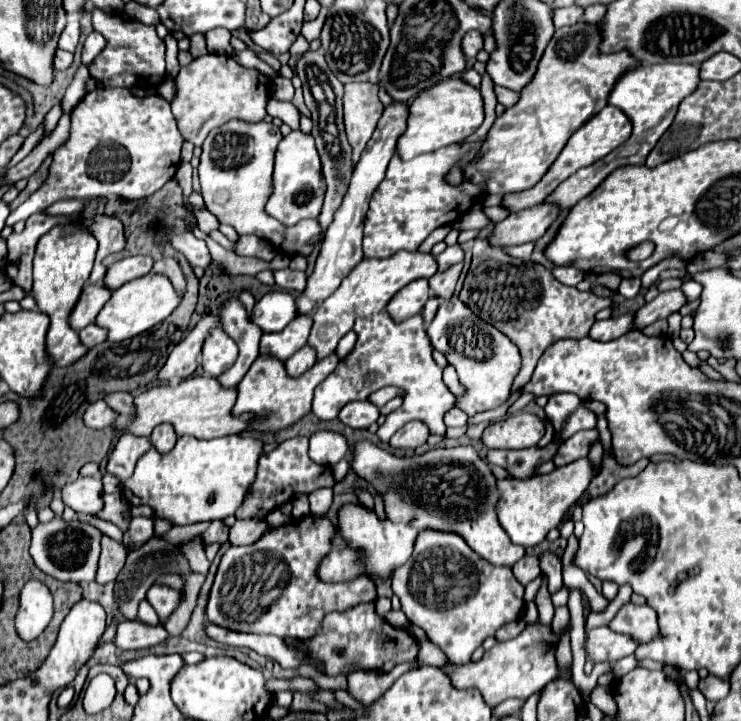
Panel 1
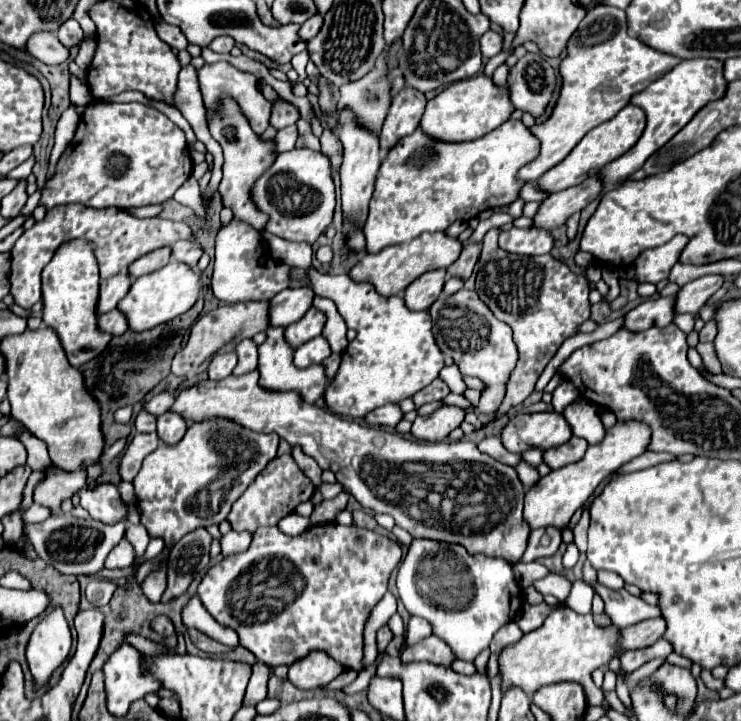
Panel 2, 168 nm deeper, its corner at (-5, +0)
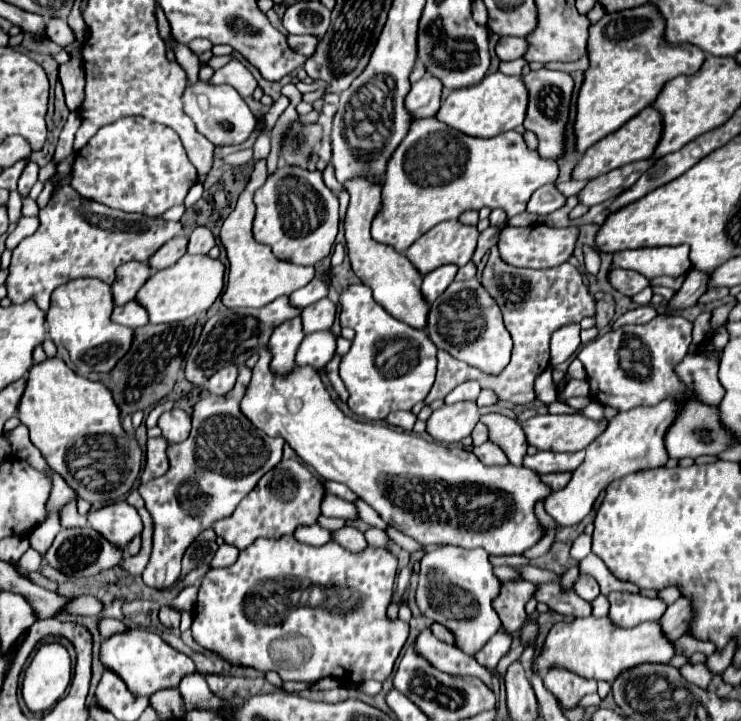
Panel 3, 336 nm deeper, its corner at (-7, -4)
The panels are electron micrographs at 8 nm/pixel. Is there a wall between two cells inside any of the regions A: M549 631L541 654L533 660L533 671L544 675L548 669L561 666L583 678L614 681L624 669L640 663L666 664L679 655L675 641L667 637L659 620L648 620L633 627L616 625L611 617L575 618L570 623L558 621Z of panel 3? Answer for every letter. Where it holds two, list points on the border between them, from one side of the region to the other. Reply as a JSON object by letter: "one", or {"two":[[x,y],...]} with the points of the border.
{"A":"one"}

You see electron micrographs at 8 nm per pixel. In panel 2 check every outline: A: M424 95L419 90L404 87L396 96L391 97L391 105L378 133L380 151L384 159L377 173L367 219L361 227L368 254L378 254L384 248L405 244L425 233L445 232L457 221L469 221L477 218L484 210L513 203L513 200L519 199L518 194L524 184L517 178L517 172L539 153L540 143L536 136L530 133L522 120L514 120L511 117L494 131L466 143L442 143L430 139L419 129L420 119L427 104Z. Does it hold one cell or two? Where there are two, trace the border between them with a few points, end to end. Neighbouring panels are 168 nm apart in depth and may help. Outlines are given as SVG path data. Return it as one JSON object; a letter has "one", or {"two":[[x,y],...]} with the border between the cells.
{"A":{"two":[[418,129],[402,137],[384,156]]}}

